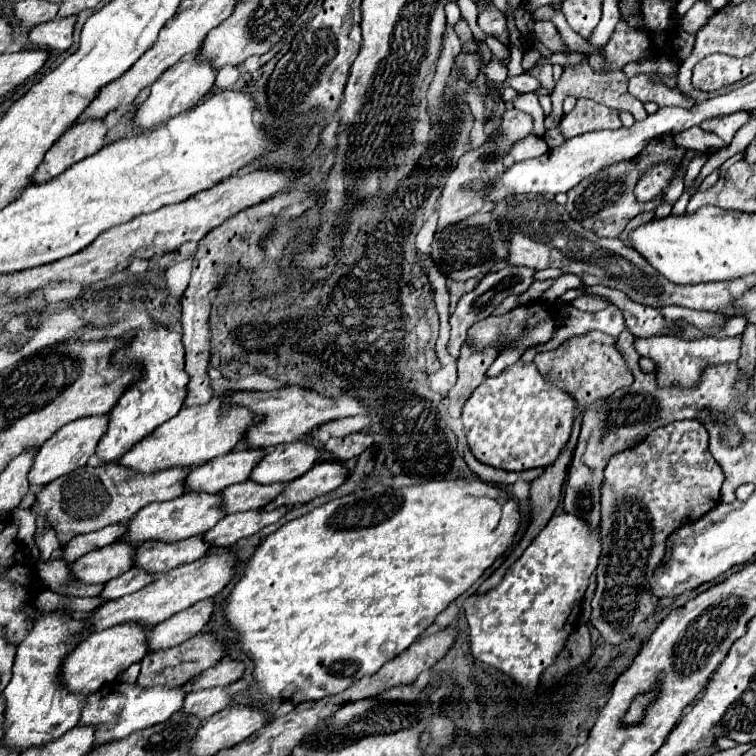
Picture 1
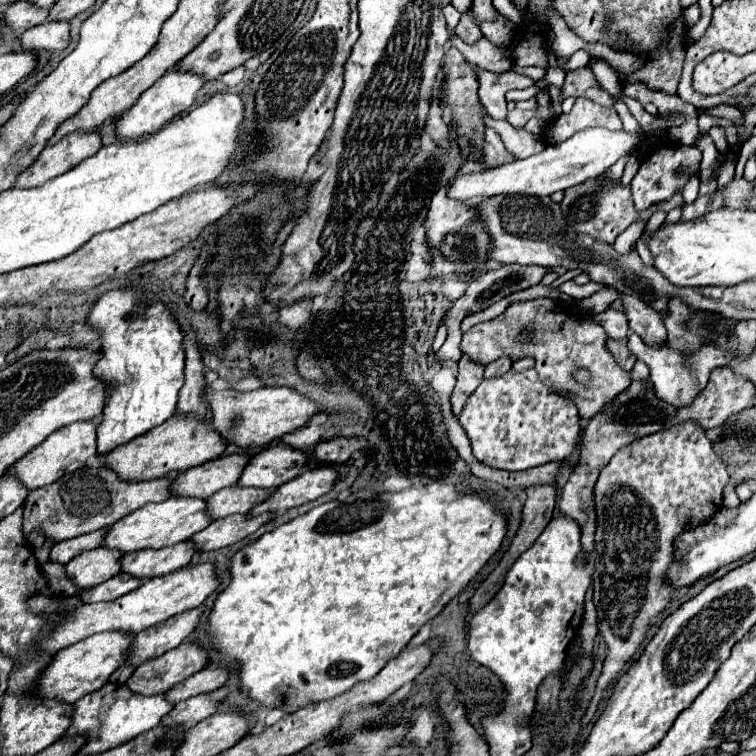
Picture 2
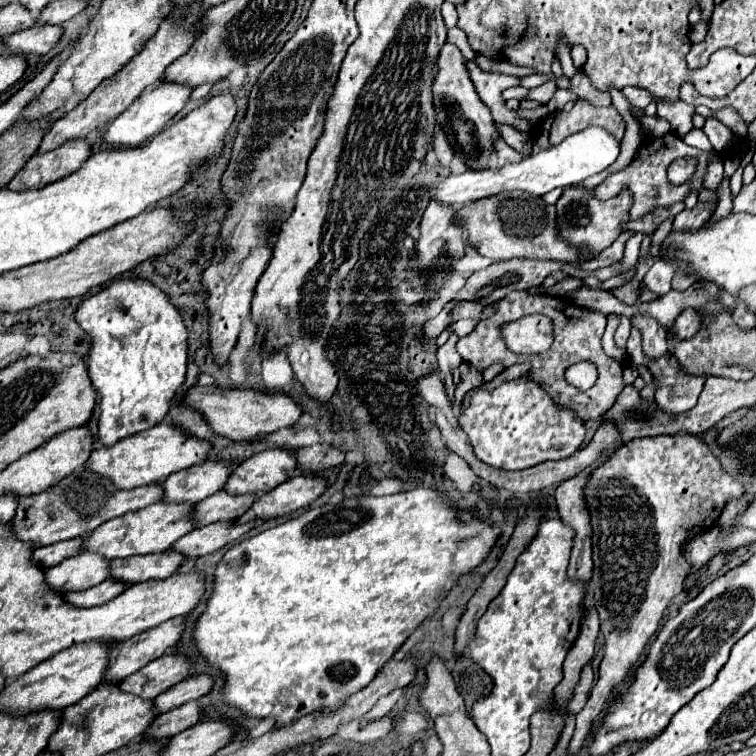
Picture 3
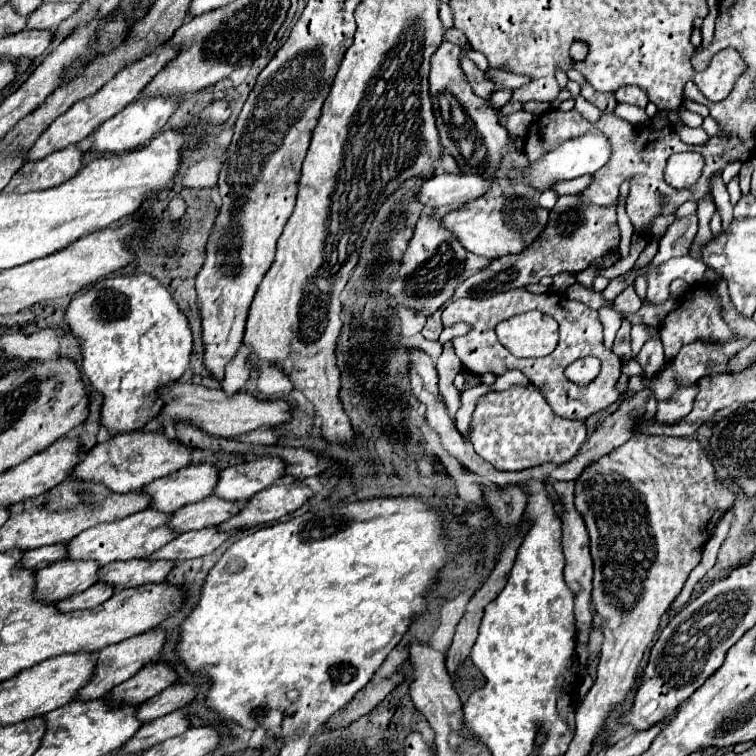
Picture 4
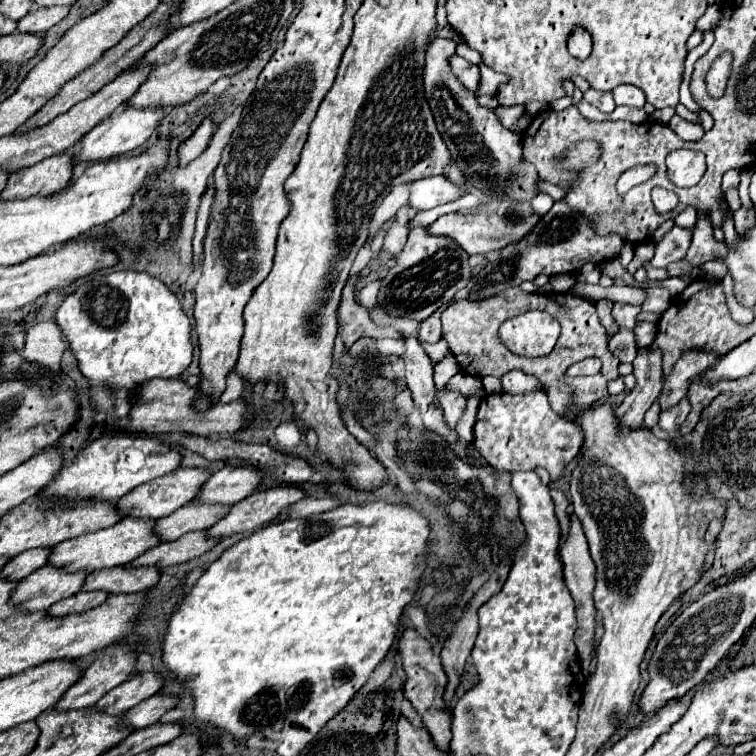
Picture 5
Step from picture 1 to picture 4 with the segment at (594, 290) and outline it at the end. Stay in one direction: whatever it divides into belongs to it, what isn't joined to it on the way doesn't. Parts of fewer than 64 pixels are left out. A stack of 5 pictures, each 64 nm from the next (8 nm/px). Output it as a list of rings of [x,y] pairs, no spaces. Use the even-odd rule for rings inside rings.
[[[654,330],[652,336],[646,340],[646,344],[642,346],[642,350],[640,350],[636,360],[644,368],[646,378],[654,376],[664,366],[666,358],[664,358],[664,348],[662,348],[662,340],[660,340],[660,332],[658,330]]]

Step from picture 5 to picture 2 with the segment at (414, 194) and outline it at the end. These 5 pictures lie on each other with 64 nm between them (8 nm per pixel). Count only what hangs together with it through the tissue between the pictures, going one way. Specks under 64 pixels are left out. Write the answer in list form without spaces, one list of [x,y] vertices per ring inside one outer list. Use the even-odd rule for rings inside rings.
[[[586,128],[576,132],[576,136],[560,142],[548,144],[548,148],[540,154],[534,154],[524,160],[514,160],[510,164],[502,164],[494,170],[482,170],[476,174],[458,176],[448,190],[448,196],[456,200],[464,200],[472,206],[480,204],[482,200],[496,196],[496,194],[532,194],[532,196],[550,196],[558,190],[568,190],[570,186],[582,184],[588,178],[600,176],[606,172],[616,160],[630,154],[640,146],[644,132],[630,134],[626,130],[612,132],[606,128]]]

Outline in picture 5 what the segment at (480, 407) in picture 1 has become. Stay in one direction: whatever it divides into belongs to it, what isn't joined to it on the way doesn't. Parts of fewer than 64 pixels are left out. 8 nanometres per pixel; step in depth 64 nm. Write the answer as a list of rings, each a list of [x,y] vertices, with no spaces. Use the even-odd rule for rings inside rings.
[[[544,390],[526,394],[496,392],[486,394],[480,400],[474,424],[474,448],[492,468],[518,472],[542,466],[550,472],[552,482],[556,482],[560,478],[560,472],[576,458],[582,444],[584,432],[580,424],[556,416],[556,412],[552,412],[548,404],[548,396]]]

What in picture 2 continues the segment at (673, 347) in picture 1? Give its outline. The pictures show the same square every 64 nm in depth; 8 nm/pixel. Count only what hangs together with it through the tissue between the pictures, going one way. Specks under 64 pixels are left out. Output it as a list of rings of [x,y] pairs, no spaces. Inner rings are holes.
[[[630,334],[630,342],[628,342],[628,348],[632,350],[632,354],[646,362],[648,368],[650,368],[650,380],[654,384],[654,392],[656,396],[664,398],[668,404],[676,404],[676,406],[688,406],[692,404],[694,396],[700,394],[700,390],[706,386],[708,382],[708,374],[710,370],[718,368],[718,366],[724,366],[728,364],[732,358],[734,358],[734,352],[730,350],[722,350],[722,348],[716,348],[714,344],[704,344],[698,348],[698,352],[692,352],[692,354],[684,354],[684,352],[678,352],[674,348],[668,346],[668,342],[664,344],[644,344],[640,336],[636,334]]]

